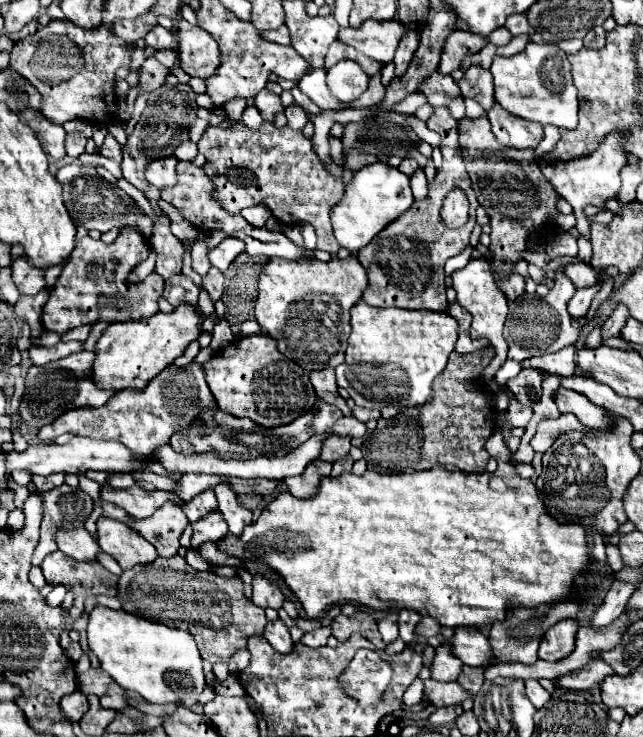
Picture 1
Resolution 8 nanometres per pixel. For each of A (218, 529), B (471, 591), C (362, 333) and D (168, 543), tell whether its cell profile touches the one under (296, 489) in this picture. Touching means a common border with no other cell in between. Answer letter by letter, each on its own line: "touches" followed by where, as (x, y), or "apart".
A: apart
B: touches (311, 495)
C: apart
D: apart

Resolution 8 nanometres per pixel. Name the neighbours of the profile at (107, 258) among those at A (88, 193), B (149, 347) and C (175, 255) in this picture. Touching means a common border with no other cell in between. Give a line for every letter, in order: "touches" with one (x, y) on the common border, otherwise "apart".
A: touches (135, 229)
B: touches (135, 319)
C: touches (159, 275)

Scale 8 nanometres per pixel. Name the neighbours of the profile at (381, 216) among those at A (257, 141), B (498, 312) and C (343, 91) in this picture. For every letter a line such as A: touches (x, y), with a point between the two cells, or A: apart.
A: touches (332, 222)
B: apart
C: apart

